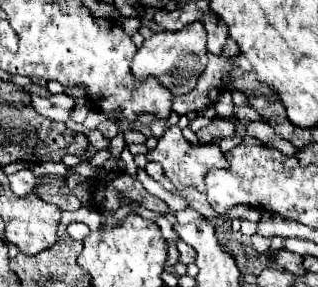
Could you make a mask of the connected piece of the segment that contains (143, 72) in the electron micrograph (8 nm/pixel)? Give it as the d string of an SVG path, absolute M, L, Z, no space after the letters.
M198 21L194 25L186 25L186 29L182 29L182 33L154 33L150 39L146 39L144 45L138 49L138 53L132 59L130 73L140 83L144 83L148 77L154 77L170 93L184 95L184 93L190 93L198 81L196 77L182 77L184 63L188 61L188 67L194 65L194 71L198 69L198 73L200 73L206 67L206 57L208 57L206 29Z

